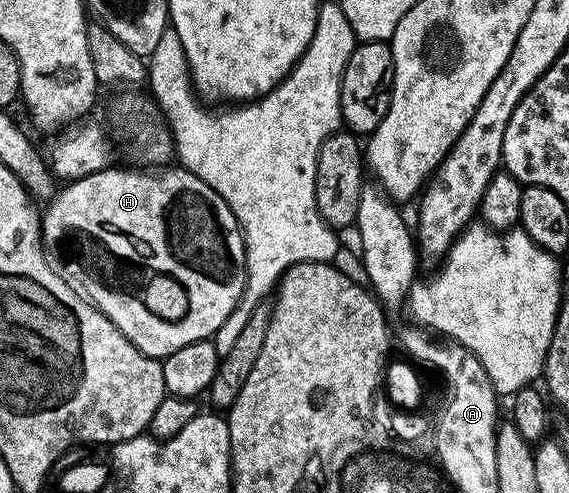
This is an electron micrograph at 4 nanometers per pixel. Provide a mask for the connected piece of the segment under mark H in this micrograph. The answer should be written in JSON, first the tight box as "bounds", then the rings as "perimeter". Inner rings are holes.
{"bounds":[41,165,245,360],"perimeter":[[[110,165],[104,171],[96,171],[87,177],[74,179],[68,185],[62,186],[65,188],[62,191],[60,188],[54,194],[51,202],[46,206],[50,207],[44,208],[41,217],[41,243],[45,246],[46,255],[52,257],[53,266],[58,269],[64,268],[64,257],[55,255],[57,247],[73,242],[73,247],[77,250],[77,259],[82,267],[80,290],[87,293],[89,302],[117,326],[119,333],[123,333],[127,341],[136,345],[144,355],[159,360],[165,360],[176,350],[183,349],[184,346],[191,345],[193,342],[208,340],[216,335],[219,325],[223,325],[223,321],[231,317],[245,288],[245,238],[235,213],[231,213],[227,201],[223,201],[223,197],[219,197],[219,193],[215,193],[211,185],[199,181],[199,177],[195,177],[190,171],[176,170],[165,171],[162,175],[148,175],[145,171],[120,171],[116,165]]]}

